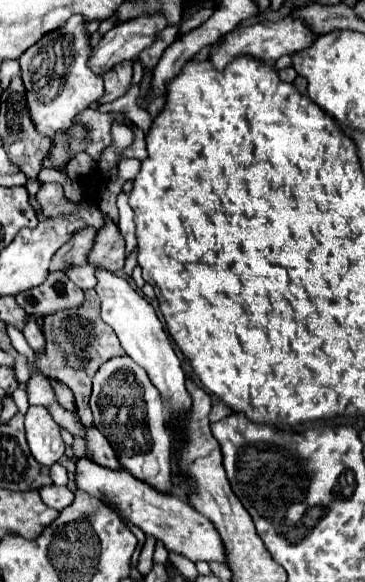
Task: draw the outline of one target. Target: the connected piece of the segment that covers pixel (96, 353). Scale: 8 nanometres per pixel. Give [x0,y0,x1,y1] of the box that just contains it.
[35,289,125,427]

